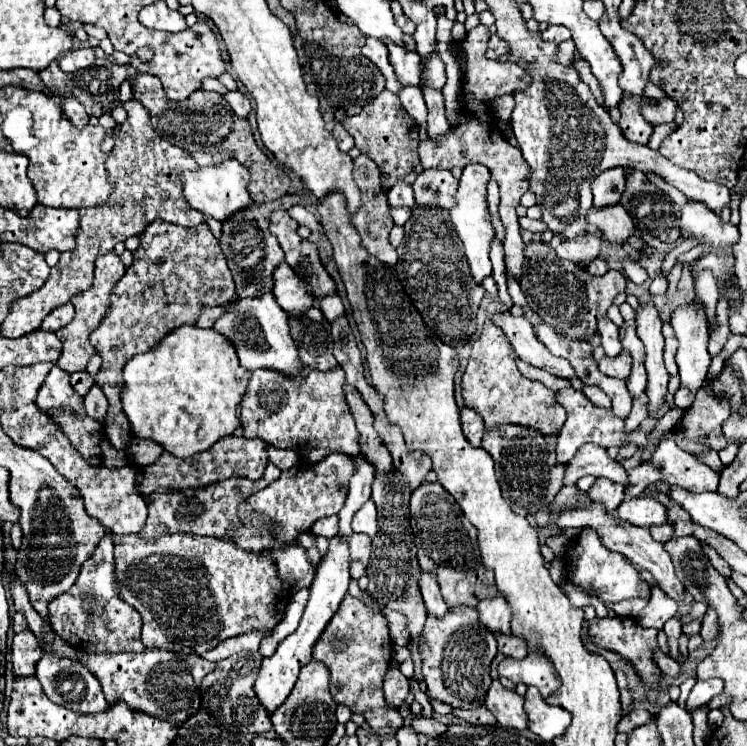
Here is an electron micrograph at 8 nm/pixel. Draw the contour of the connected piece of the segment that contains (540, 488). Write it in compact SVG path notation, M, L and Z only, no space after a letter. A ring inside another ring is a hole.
M501 426L499 432L485 432L483 448L495 460L495 472L501 484L501 492L505 502L511 506L515 514L533 516L545 506L547 482L549 482L549 466L547 466L547 442L545 436L537 430L523 426Z

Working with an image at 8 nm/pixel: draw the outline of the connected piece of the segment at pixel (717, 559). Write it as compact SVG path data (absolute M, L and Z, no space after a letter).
M701 541L700 544L703 548L703 552L705 552L709 560L711 560L713 568L715 568L719 574L723 574L725 578L731 578L731 568L729 568L729 564L727 564L727 562L725 562L725 560L723 560L723 558L721 558L721 556L719 556L719 554L717 554L709 545Z

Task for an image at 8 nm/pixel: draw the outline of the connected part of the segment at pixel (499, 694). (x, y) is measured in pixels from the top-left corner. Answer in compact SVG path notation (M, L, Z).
M497 680L491 684L485 706L493 712L497 722L505 728L523 730L527 728L527 714L523 710L523 696L515 690L505 690Z

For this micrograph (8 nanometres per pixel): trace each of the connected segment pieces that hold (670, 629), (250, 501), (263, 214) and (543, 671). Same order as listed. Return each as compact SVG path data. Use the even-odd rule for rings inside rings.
M671 618L671 620L667 620L667 624L665 624L665 634L667 634L667 638L669 638L669 648L671 648L671 658L675 658L677 656L677 640L679 640L679 636L681 636L681 626L683 626L683 622L679 620L679 618Z
M333 452L321 462L313 464L299 462L291 470L285 470L279 480L247 498L239 506L239 516L245 518L251 512L261 512L277 520L277 542L295 542L299 530L311 530L315 520L329 514L339 514L347 498L347 488L341 486L347 486L353 470L353 462L347 458L347 454L341 452Z
M287 194L275 202L267 204L251 204L249 208L237 212L231 220L223 224L223 236L221 236L221 250L227 258L229 270L235 276L237 284L237 296L239 298L251 298L257 294L273 292L273 270L285 260L281 246L277 244L275 236L269 232L269 212L273 210L289 210L293 204L299 204L301 198L297 194Z
M527 654L525 658L503 658L499 664L499 676L509 678L511 682L527 684L527 686L537 686L543 698L559 690L557 674L553 674L553 664L545 654Z

